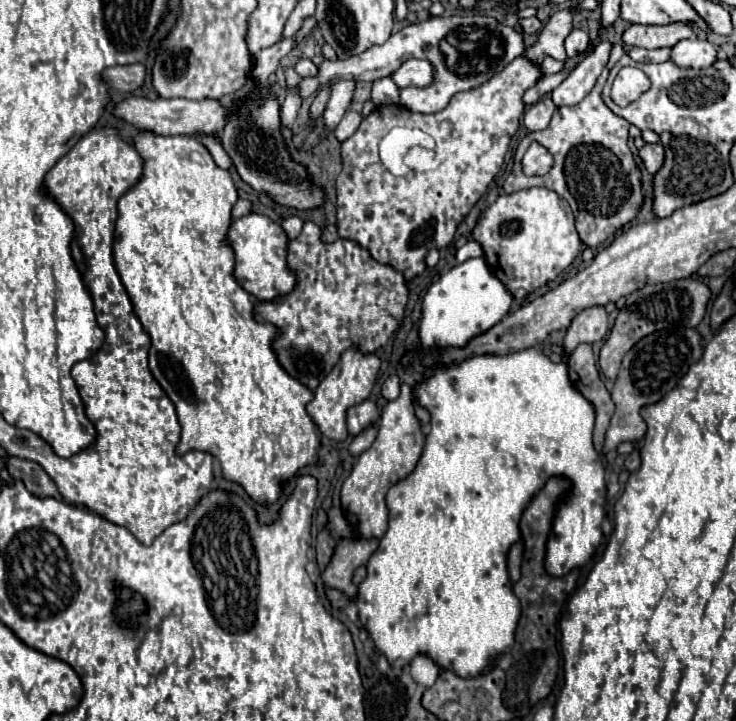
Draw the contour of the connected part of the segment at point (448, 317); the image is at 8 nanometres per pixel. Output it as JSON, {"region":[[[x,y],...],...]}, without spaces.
{"region":[[[483,257],[467,259],[433,283],[423,299],[423,317],[419,323],[423,351],[465,347],[475,335],[497,325],[509,313],[511,301],[513,295],[501,285],[501,281],[497,281],[497,277],[493,277]]]}

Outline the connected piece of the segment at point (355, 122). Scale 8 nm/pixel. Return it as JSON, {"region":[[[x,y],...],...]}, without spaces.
{"region":[[[347,111],[347,115],[343,117],[343,121],[337,125],[337,129],[335,129],[335,137],[339,139],[339,141],[345,141],[347,137],[351,137],[355,131],[357,131],[357,127],[361,125],[361,121],[363,121],[363,115],[361,113],[357,113],[357,111]]]}

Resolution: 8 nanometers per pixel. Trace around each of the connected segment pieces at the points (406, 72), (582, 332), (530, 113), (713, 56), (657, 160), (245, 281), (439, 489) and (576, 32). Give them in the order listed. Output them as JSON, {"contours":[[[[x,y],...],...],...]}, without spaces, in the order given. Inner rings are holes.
{"contours":[[[[409,59],[391,77],[401,89],[403,87],[423,89],[435,81],[435,71],[427,59]]],[[[603,307],[583,309],[573,323],[569,325],[563,339],[563,353],[571,355],[579,343],[595,343],[601,341],[607,333],[607,311]]],[[[549,95],[541,97],[535,105],[527,107],[527,111],[525,111],[525,127],[527,127],[529,131],[545,129],[545,127],[549,125],[549,121],[551,121],[555,109],[557,109],[557,107],[555,107],[555,103],[551,101]]],[[[683,39],[671,49],[671,61],[679,67],[703,69],[717,61],[717,47],[707,39]]],[[[655,143],[655,145],[643,145],[643,147],[639,149],[639,157],[643,159],[645,169],[653,175],[653,173],[657,173],[657,169],[661,167],[661,161],[663,161],[663,149],[661,149],[659,143]]],[[[249,213],[231,223],[227,237],[235,251],[235,277],[239,285],[255,299],[275,301],[277,297],[289,295],[295,289],[297,275],[287,265],[289,237],[279,223],[271,221],[267,215]]],[[[535,347],[523,349],[519,353],[509,353],[509,355],[473,355],[457,365],[435,363],[431,367],[431,375],[415,385],[413,397],[419,405],[423,405],[429,411],[431,433],[427,435],[423,455],[421,455],[417,467],[413,469],[413,473],[405,481],[393,485],[387,493],[389,529],[383,535],[379,549],[371,555],[371,559],[367,563],[367,577],[359,585],[359,603],[357,603],[359,617],[363,621],[363,627],[371,633],[371,637],[375,641],[375,649],[381,651],[393,667],[409,665],[409,661],[417,653],[429,653],[429,657],[433,657],[433,661],[437,661],[437,665],[441,665],[441,669],[453,669],[461,677],[477,677],[477,673],[489,669],[489,661],[493,661],[493,657],[497,653],[505,653],[505,649],[509,649],[509,645],[513,645],[515,627],[517,627],[521,616],[521,605],[513,592],[512,582],[508,575],[507,556],[509,547],[521,537],[519,530],[521,513],[531,503],[531,499],[543,489],[543,485],[549,477],[561,475],[571,481],[571,489],[567,493],[567,499],[561,503],[559,511],[555,513],[553,527],[549,533],[549,551],[547,551],[547,559],[545,559],[545,567],[547,567],[549,575],[563,577],[571,569],[585,565],[593,557],[597,545],[601,543],[601,537],[603,537],[601,523],[605,517],[605,465],[603,465],[601,455],[593,449],[593,443],[591,443],[595,413],[593,413],[593,405],[589,405],[589,401],[585,397],[581,397],[581,393],[577,393],[577,389],[573,389],[569,375],[567,375],[567,363],[563,363],[563,361],[553,363],[547,355],[543,355]]],[[[573,29],[569,33],[569,37],[565,39],[565,49],[567,49],[567,57],[573,59],[575,55],[583,53],[589,47],[589,33],[581,31],[581,29]]]]}

